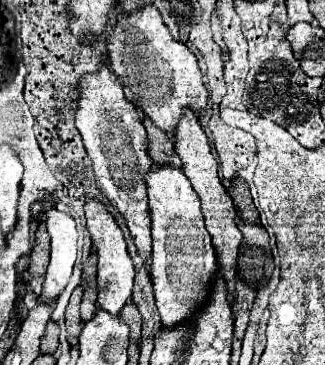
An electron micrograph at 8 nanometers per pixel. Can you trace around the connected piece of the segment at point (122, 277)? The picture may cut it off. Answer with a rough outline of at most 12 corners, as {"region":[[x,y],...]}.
{"region":[[86,197],[98,251],[98,305],[118,315],[132,295],[134,265],[104,203]]}

